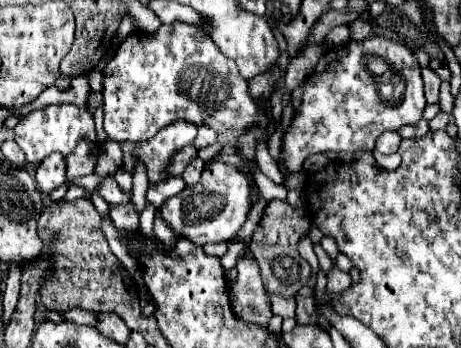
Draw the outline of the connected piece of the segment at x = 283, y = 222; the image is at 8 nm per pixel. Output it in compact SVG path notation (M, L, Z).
M284 200L268 202L264 220L258 226L258 230L254 232L250 252L256 258L256 262L260 264L264 288L270 294L278 294L278 296L286 296L286 298L296 296L298 290L308 282L310 272L312 272L310 264L298 254L298 242L302 240L302 236L308 236L308 232L310 232L310 218L306 216L306 212L302 208L292 208Z

